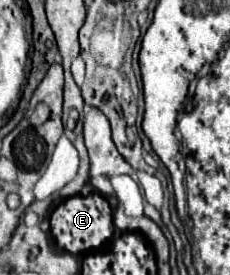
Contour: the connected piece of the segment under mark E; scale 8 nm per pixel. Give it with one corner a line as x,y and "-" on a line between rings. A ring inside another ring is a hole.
89,193
89,195
73,195
65,199
51,215
51,233
59,247
67,249
67,253
87,253
97,247
101,247
115,231
113,227
113,215
107,199
101,193

